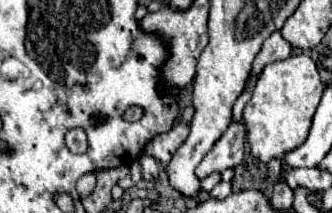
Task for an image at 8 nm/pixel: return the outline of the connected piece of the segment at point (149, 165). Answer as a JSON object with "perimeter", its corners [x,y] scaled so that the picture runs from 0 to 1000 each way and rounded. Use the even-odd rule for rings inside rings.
{"perimeter":[[[446,723],[422,732],[422,808],[446,817],[446,836],[434,826],[434,845],[470,845],[470,808],[464,808],[470,789],[476,789],[476,761],[458,732],[446,732]]]}

